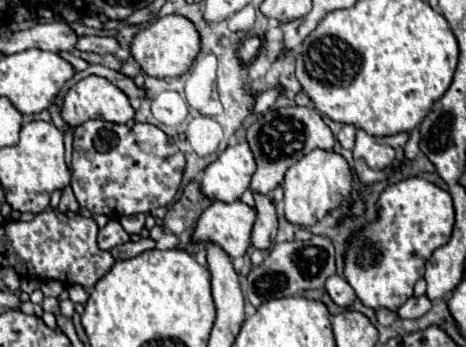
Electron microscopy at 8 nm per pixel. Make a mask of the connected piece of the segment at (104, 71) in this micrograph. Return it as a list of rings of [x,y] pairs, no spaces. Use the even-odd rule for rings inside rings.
[[[91,65],[89,69],[79,71],[79,73],[67,83],[67,87],[75,85],[77,81],[81,81],[81,79],[85,79],[85,77],[89,77],[89,75],[101,75],[101,77],[107,77],[111,83],[115,83],[115,85],[117,85],[125,95],[129,95],[131,99],[143,99],[145,93],[147,93],[143,87],[137,87],[135,81],[133,81],[131,77],[125,77],[123,73],[113,71],[113,69],[109,69],[109,67],[103,67],[103,65]]]

